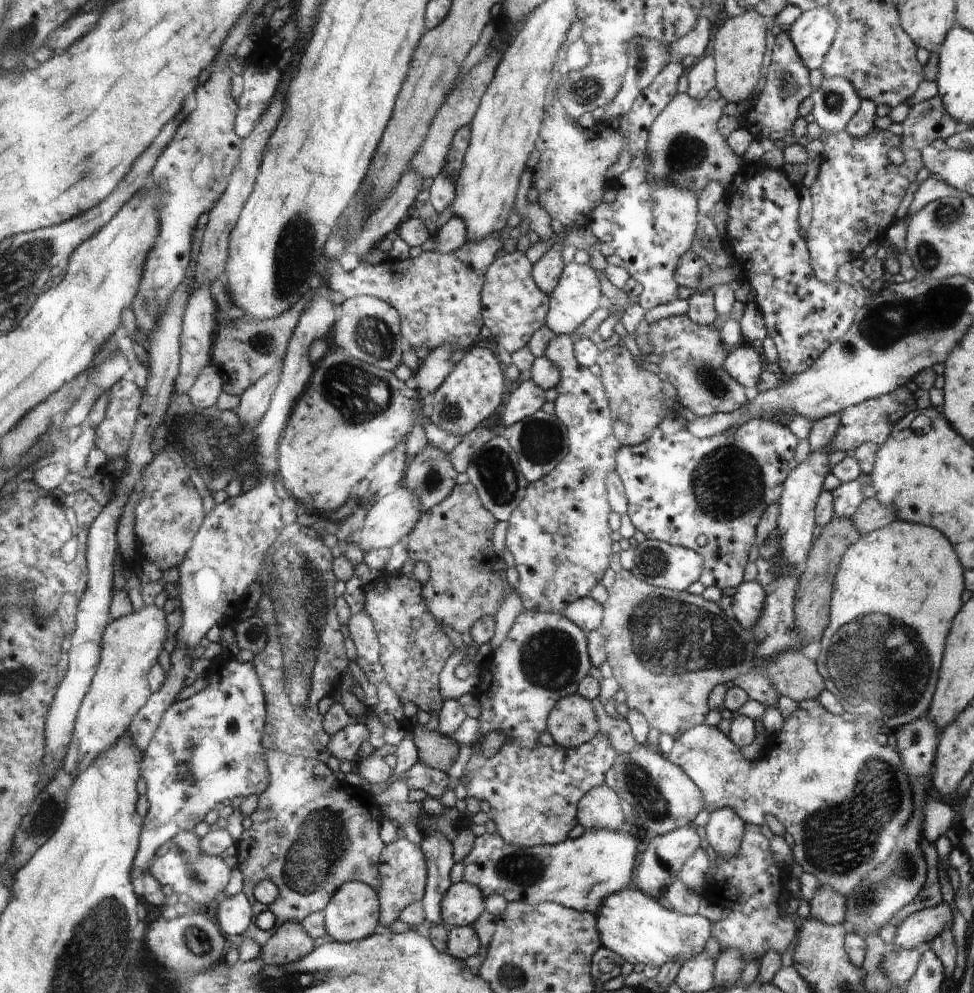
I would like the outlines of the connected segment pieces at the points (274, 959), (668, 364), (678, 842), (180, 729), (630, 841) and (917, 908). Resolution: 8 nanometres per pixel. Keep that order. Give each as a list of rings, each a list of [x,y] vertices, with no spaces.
[[[285,922],[277,928],[277,934],[263,946],[261,958],[271,966],[287,966],[299,962],[315,950],[315,938],[301,922]]]
[[[671,316],[655,324],[649,324],[649,338],[653,354],[659,356],[659,372],[665,374],[667,382],[675,388],[681,406],[691,410],[697,418],[713,414],[737,412],[745,402],[743,386],[725,370],[727,348],[721,338],[721,330],[701,326],[689,320],[689,316]]]
[[[685,826],[685,828],[677,828],[675,832],[669,832],[665,836],[657,836],[651,840],[643,842],[643,852],[641,852],[641,860],[637,862],[637,876],[633,876],[633,884],[637,886],[639,892],[643,892],[645,896],[653,898],[657,892],[661,892],[663,888],[667,888],[673,878],[675,872],[679,872],[683,868],[683,862],[699,848],[699,836],[695,834],[693,826]]]
[[[231,658],[229,662],[225,662],[221,666],[221,670],[209,674],[209,686],[203,688],[201,692],[197,692],[195,696],[191,696],[189,700],[183,700],[183,702],[177,702],[175,706],[171,706],[171,710],[165,714],[163,722],[161,722],[161,728],[157,730],[155,734],[155,740],[149,742],[149,748],[143,752],[145,754],[145,760],[143,760],[143,782],[147,786],[147,802],[149,802],[149,812],[147,816],[143,818],[145,824],[143,824],[143,834],[141,834],[141,852],[137,854],[137,860],[135,860],[135,870],[133,870],[133,878],[143,878],[145,870],[155,862],[155,848],[161,848],[165,844],[173,844],[177,840],[179,834],[183,832],[193,832],[195,826],[199,822],[205,820],[205,816],[211,812],[211,810],[217,810],[217,806],[225,800],[233,800],[235,796],[251,796],[251,794],[257,794],[257,798],[269,788],[269,752],[263,744],[263,738],[265,738],[265,726],[267,726],[267,720],[269,720],[269,712],[267,712],[267,694],[265,694],[265,686],[261,682],[261,674],[257,670],[257,664],[255,662],[237,662],[235,658]]]
[[[587,828],[579,838],[557,846],[517,848],[503,836],[483,834],[477,838],[473,854],[463,862],[467,866],[465,882],[477,884],[487,898],[505,896],[509,902],[553,902],[577,912],[599,914],[607,898],[625,892],[631,882],[635,860],[635,838],[625,830]]]
[[[925,842],[925,846],[921,846],[925,850],[925,860],[927,860],[927,880],[925,880],[925,888],[921,888],[921,896],[917,896],[917,900],[913,900],[913,904],[909,904],[911,914],[913,912],[921,912],[925,908],[935,908],[943,902],[943,894],[941,894],[941,882],[939,882],[939,872],[937,872],[937,854],[933,844]]]

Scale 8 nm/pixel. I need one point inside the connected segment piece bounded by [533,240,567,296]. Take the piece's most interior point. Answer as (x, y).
(547, 272)

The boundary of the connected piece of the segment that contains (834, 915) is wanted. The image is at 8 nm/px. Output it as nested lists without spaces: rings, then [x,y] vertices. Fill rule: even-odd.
[[[819,886],[809,900],[811,906],[811,918],[823,920],[827,924],[839,926],[845,920],[845,898],[839,896],[833,888],[829,886]]]

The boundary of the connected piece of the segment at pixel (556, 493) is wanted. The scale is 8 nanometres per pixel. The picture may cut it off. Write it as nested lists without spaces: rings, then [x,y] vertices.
[[[553,336],[547,342],[545,358],[553,360],[563,374],[563,380],[557,388],[559,398],[555,400],[555,414],[565,424],[567,434],[567,454],[565,460],[545,478],[531,484],[527,488],[525,500],[517,506],[511,516],[507,548],[515,558],[515,568],[519,572],[519,584],[515,590],[521,594],[525,610],[545,612],[545,614],[561,614],[569,604],[575,600],[583,600],[591,586],[599,582],[601,574],[607,570],[609,564],[609,526],[607,526],[607,496],[603,488],[605,472],[613,470],[613,456],[621,446],[611,434],[611,412],[609,400],[605,396],[603,384],[599,378],[591,376],[587,368],[581,368],[573,356],[573,344],[569,336]]]

